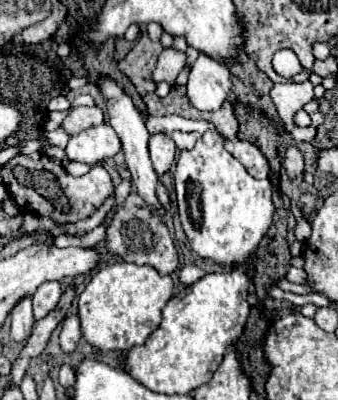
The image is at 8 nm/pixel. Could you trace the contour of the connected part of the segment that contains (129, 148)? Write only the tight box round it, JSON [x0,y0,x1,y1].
[97,75,167,219]

